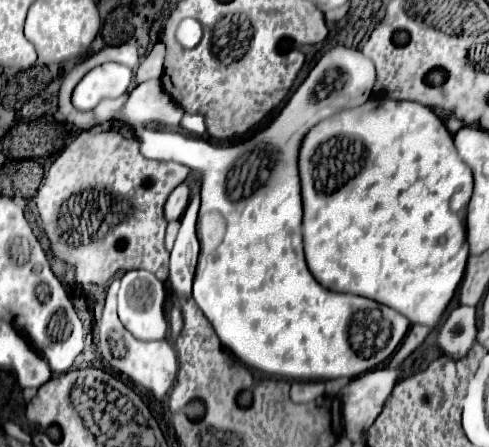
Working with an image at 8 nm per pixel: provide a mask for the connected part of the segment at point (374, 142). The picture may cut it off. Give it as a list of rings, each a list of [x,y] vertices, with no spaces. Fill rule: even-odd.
[[[395,100],[339,112],[305,136],[299,174],[305,258],[315,280],[333,292],[349,292],[385,304],[407,316],[411,324],[439,328],[469,256],[465,220],[473,174],[457,156],[453,138],[437,114],[419,102]]]

